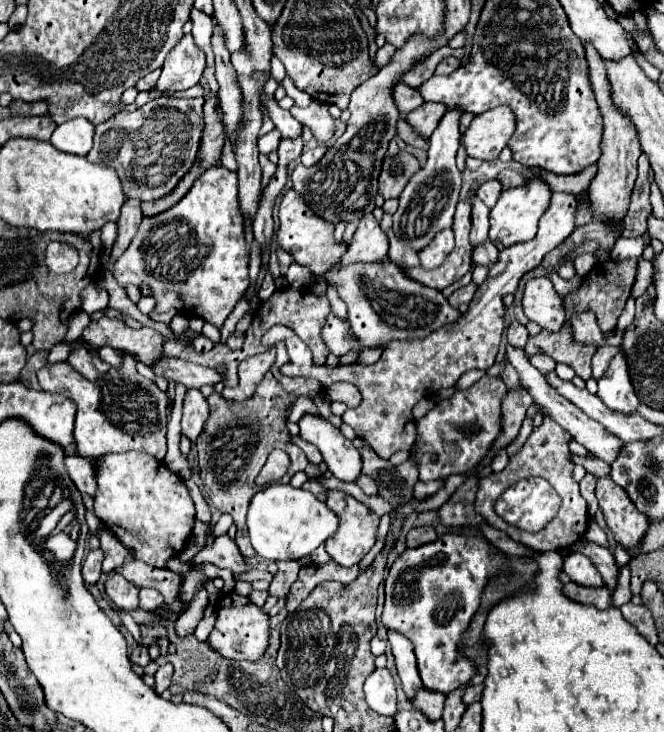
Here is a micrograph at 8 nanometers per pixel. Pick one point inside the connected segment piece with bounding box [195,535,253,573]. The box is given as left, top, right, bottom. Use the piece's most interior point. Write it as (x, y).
(224, 553)

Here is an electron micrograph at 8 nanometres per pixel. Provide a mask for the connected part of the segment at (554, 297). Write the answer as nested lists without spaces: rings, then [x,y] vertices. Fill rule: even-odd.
[[[535,277],[525,285],[523,311],[529,321],[539,323],[547,331],[559,331],[565,323],[563,299],[555,293],[547,277]]]

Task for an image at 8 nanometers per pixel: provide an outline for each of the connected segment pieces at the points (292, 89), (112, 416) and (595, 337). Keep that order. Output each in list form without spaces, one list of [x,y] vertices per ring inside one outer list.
[[[288,76],[283,79],[281,85],[284,87],[286,94],[294,100],[297,106],[306,108],[312,103],[313,98],[295,87],[293,81]]]
[[[131,355],[123,357],[121,367],[113,367],[113,375],[103,375],[95,383],[81,377],[67,363],[45,365],[37,371],[37,379],[43,391],[61,393],[77,405],[73,441],[79,457],[143,451],[157,461],[163,461],[167,453],[167,395],[153,381],[137,373],[135,359]]]
[[[575,311],[569,319],[569,325],[571,325],[575,341],[583,345],[603,347],[603,345],[619,345],[621,341],[621,333],[605,335],[595,321],[595,313],[591,311]]]

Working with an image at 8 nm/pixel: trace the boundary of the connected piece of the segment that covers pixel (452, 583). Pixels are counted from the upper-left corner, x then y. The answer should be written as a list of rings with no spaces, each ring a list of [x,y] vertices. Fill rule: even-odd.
[[[443,535],[407,553],[399,555],[389,567],[381,621],[387,629],[403,633],[413,643],[425,689],[449,693],[473,675],[473,665],[457,651],[457,643],[479,609],[485,583],[491,575],[505,571],[501,569],[503,559],[489,549],[483,537],[465,535]]]

